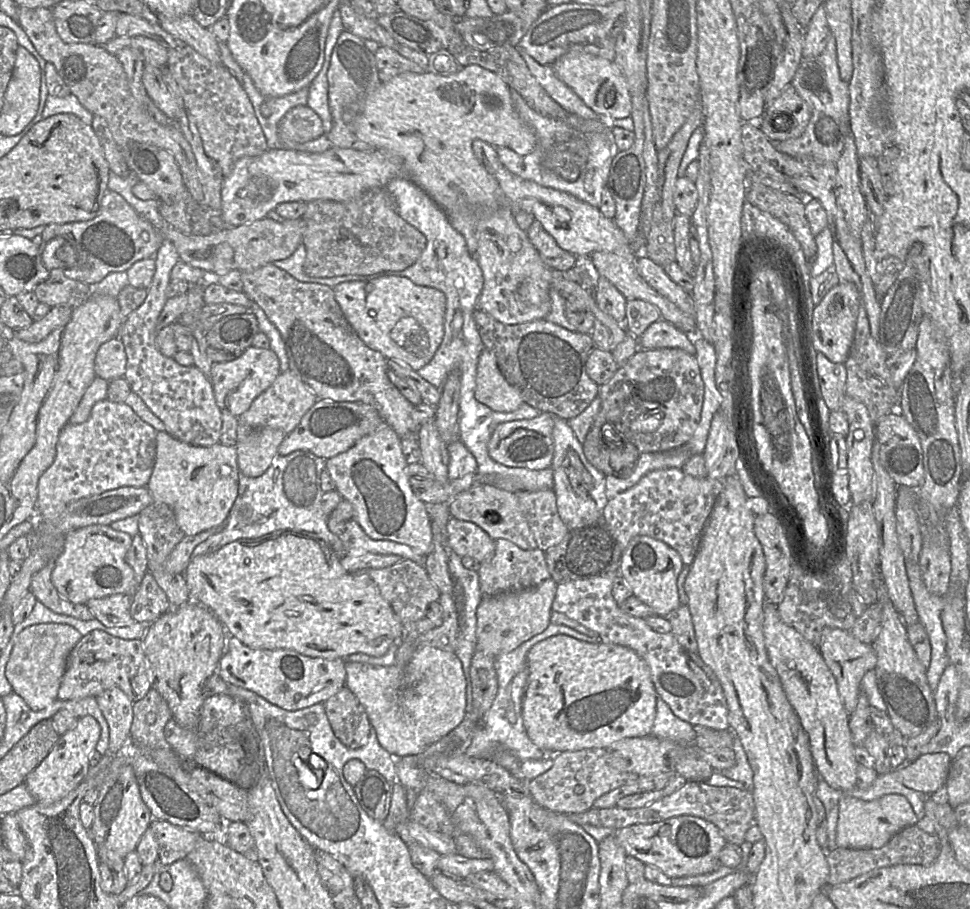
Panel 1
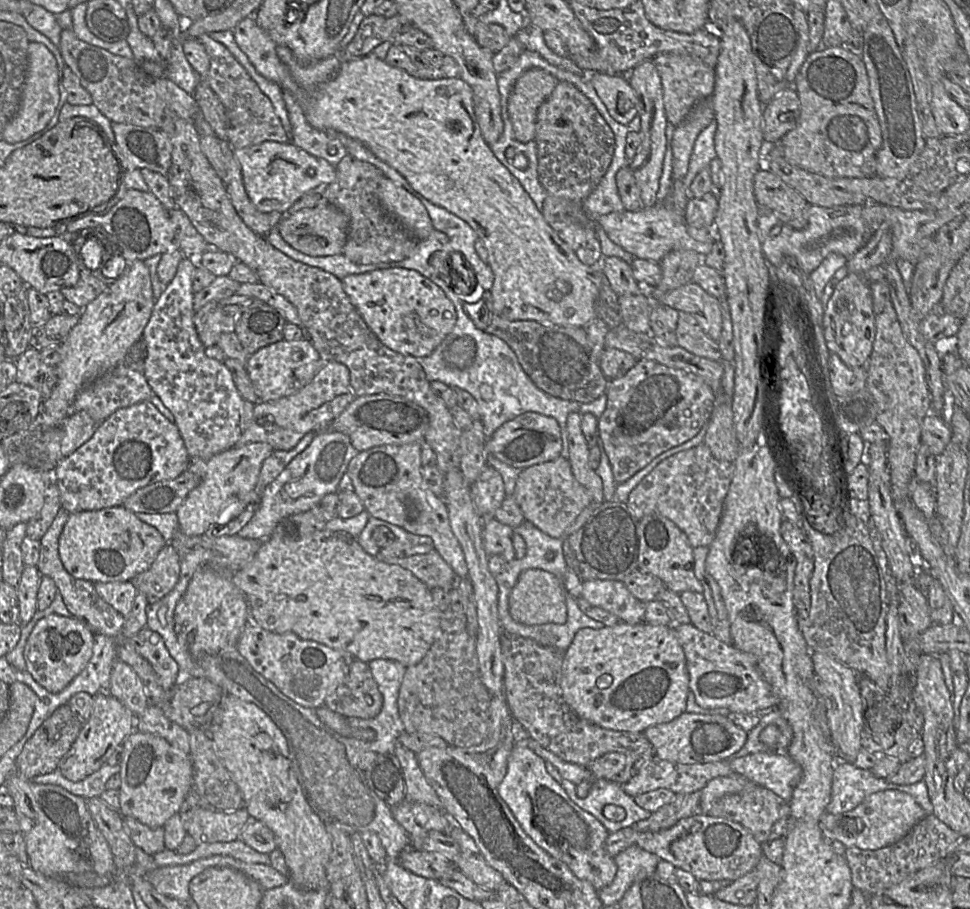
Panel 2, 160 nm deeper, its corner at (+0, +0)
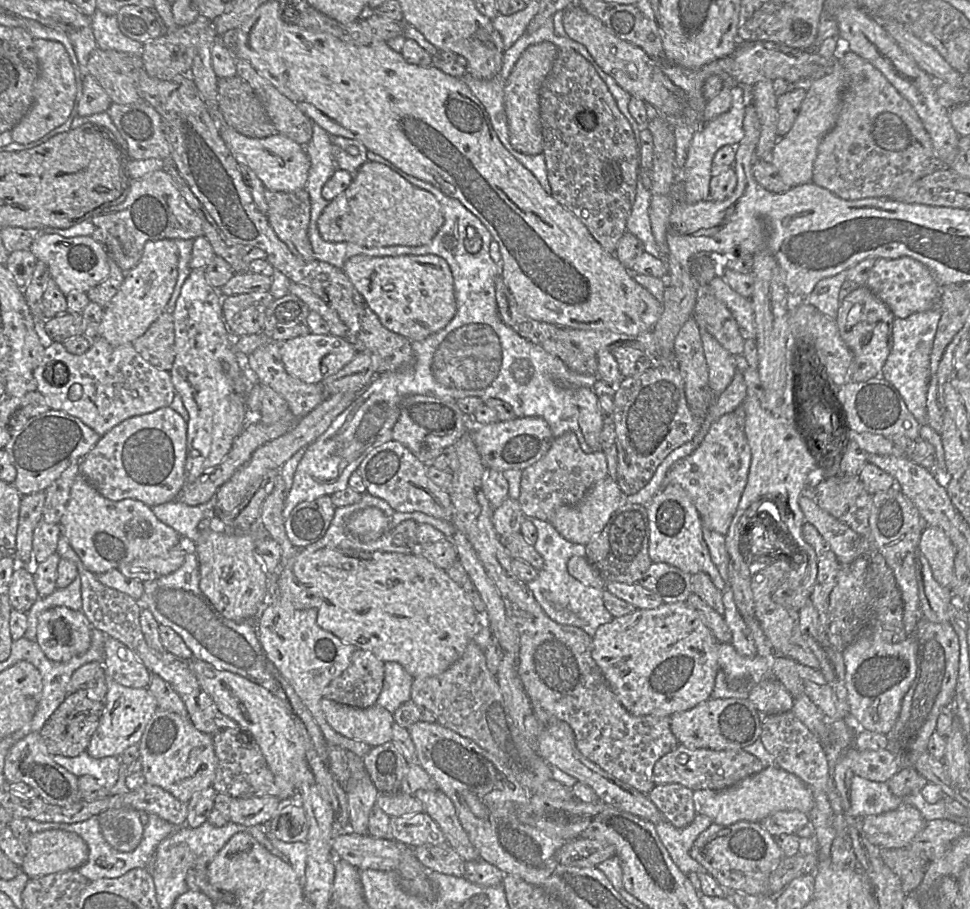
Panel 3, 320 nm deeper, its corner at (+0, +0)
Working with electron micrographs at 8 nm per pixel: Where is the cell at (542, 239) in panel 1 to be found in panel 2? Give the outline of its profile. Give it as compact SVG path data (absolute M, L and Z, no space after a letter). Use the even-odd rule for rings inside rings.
M558 81L551 95L538 109L535 141L539 180L548 193L541 209L542 215L559 237L575 252L578 259L583 264L591 266L603 258L598 237L599 227L594 218L584 210L582 204L597 187L611 164L615 150L613 131L583 92L569 82Z

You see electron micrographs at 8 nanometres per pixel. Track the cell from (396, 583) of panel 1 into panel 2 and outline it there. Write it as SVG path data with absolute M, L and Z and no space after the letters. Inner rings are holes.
M432 550L425 554L408 557L381 557L390 565L398 565L409 570L421 580L430 590L441 588L450 591L456 584L456 574L441 555Z

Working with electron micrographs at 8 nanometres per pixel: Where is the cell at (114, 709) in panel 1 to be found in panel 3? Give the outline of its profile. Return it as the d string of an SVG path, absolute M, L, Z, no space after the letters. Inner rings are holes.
M107 636L103 667L106 676L131 688L148 688L151 673L122 642Z

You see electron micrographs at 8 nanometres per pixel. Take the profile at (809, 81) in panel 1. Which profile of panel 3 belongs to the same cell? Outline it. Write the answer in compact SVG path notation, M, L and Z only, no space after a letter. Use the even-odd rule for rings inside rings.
M841 51L837 56L837 62L843 66L848 73L848 83L842 93L841 104L834 127L824 136L817 149L817 156L813 165L813 176L811 182L825 188L844 200L859 200L865 198L891 197L899 189L908 188L922 177L929 175L941 166L935 159L932 142L925 130L920 118L911 104L896 90L896 88L885 78L885 76L872 64L863 60L849 51Z

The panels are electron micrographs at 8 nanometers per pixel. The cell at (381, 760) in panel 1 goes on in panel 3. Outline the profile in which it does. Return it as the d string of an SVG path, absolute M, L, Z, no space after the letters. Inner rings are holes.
M384 662L382 690L375 705L394 713L410 700L413 677L397 662Z

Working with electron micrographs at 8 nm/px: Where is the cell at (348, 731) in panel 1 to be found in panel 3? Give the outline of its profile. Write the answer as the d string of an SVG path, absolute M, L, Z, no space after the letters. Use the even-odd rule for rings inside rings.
M357 649L349 666L327 686L323 698L352 707L368 708L376 703L383 679L384 662L370 651Z

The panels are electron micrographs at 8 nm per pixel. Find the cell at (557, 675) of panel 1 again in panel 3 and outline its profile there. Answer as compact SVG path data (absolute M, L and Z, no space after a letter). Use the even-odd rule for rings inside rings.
M686 602L662 603L656 609L636 609L625 616L614 618L612 621L601 625L592 636L591 656L604 675L610 688L624 708L635 716L672 716L710 699L717 673L719 671L718 648L720 642L714 637L709 628L703 623L698 612Z

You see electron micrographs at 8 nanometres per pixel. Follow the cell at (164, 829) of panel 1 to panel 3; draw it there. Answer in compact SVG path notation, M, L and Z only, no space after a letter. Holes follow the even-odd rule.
M217 794L207 821L215 827L229 823L246 827L261 826L270 820L282 805L283 802L274 796L233 798Z

